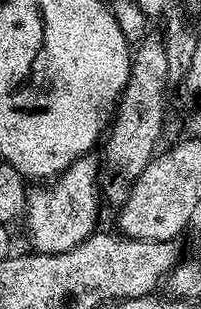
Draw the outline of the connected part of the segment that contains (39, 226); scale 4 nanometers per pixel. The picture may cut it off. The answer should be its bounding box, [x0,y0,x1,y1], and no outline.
[27,156,102,254]

